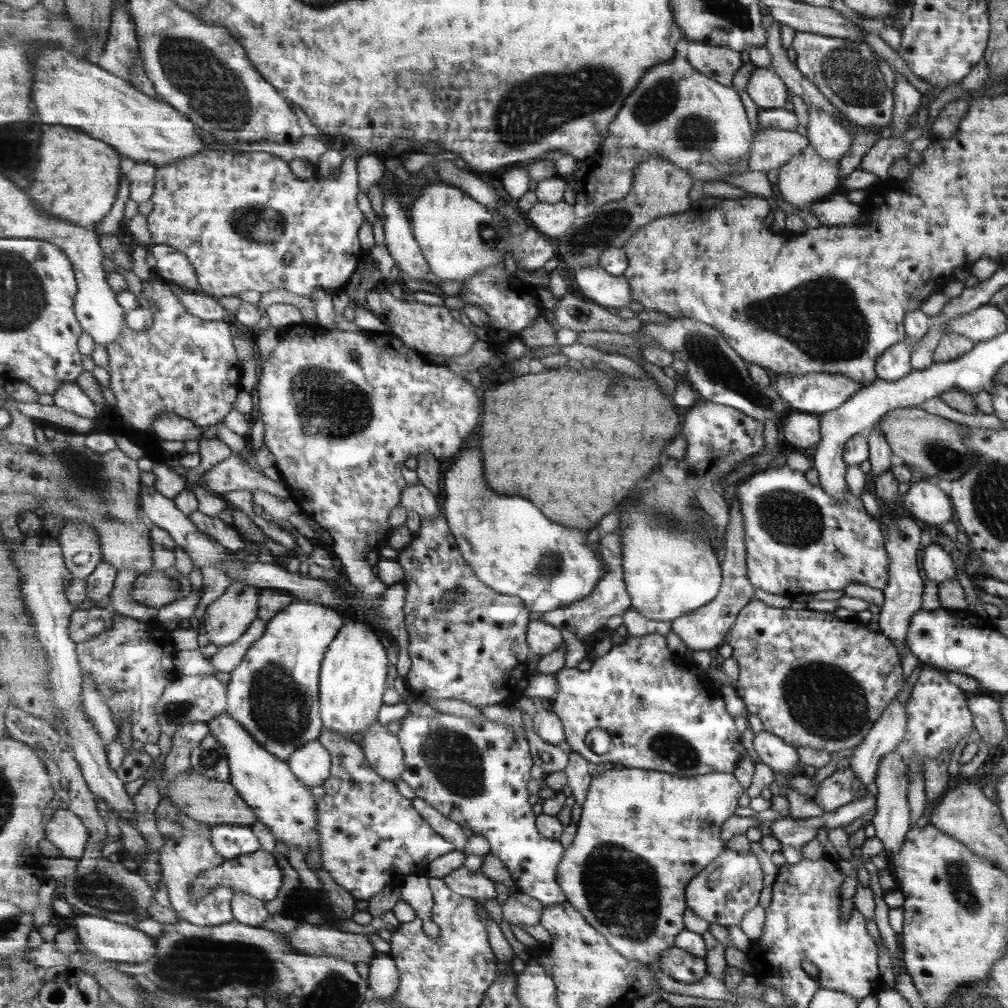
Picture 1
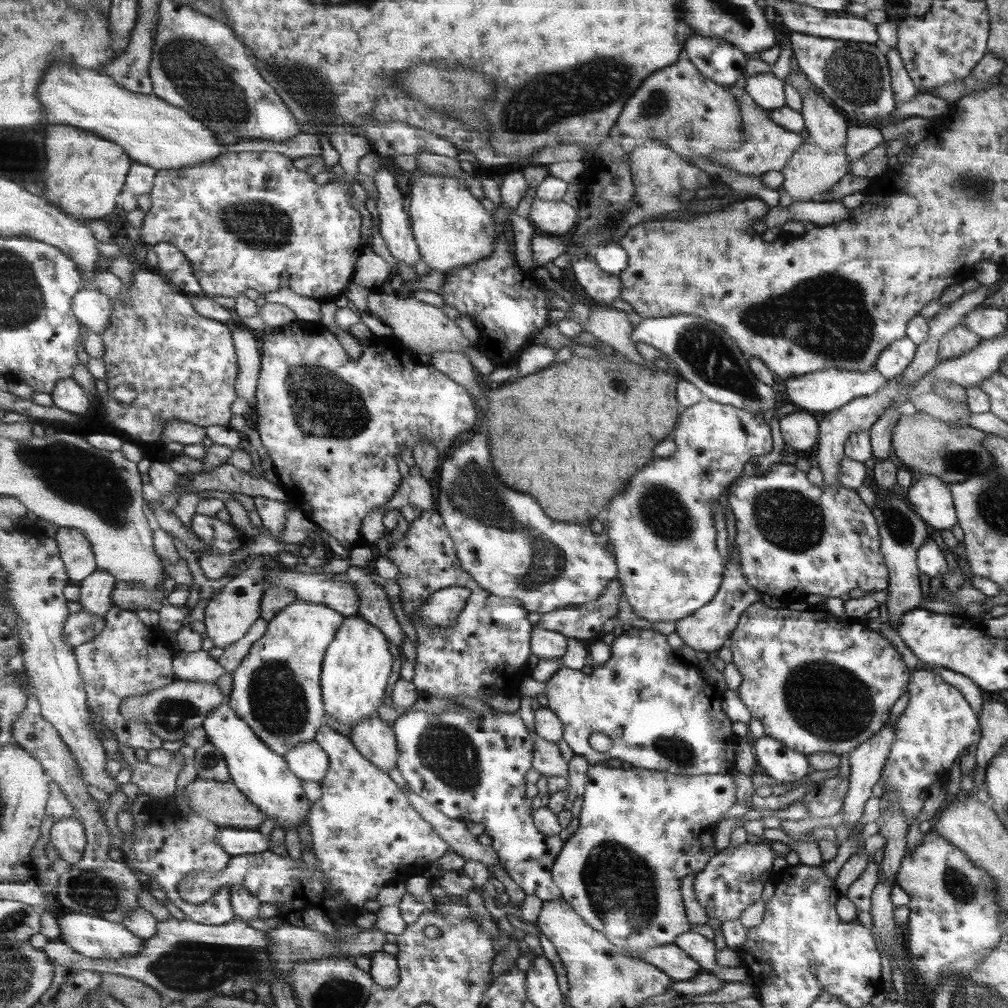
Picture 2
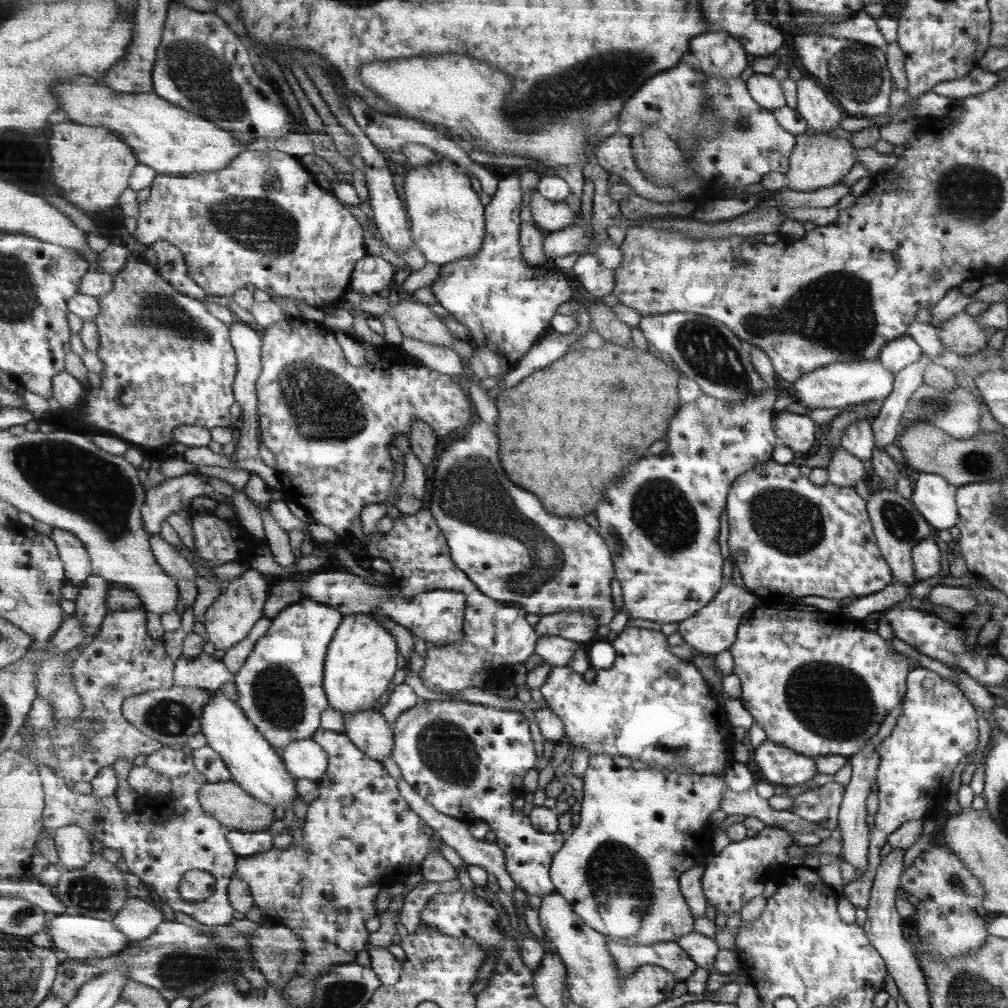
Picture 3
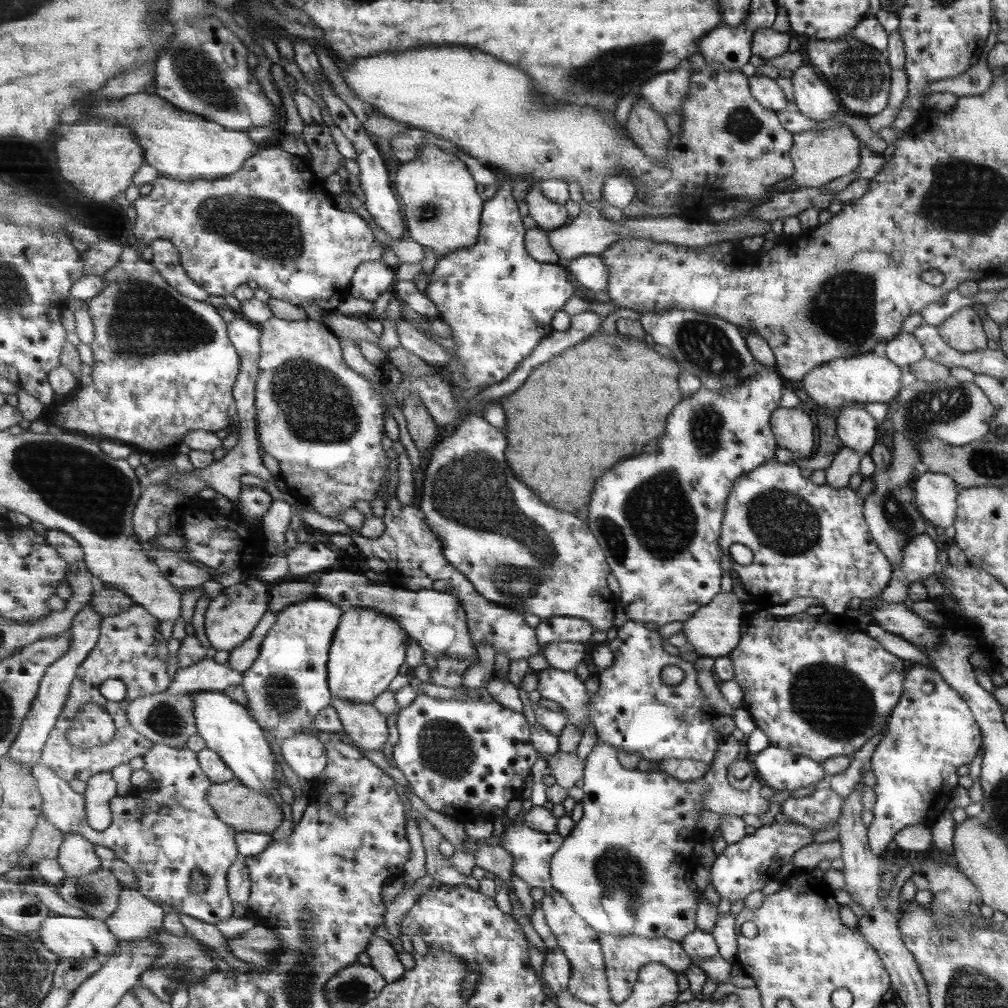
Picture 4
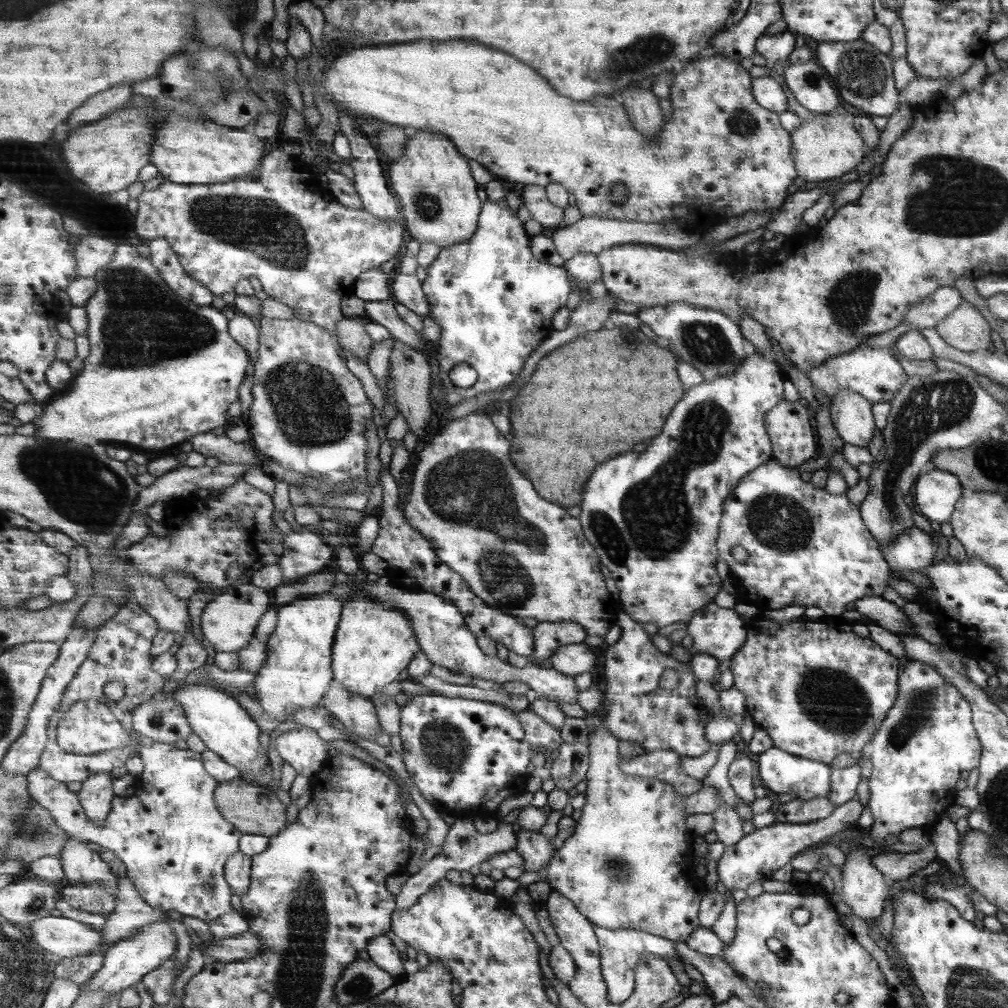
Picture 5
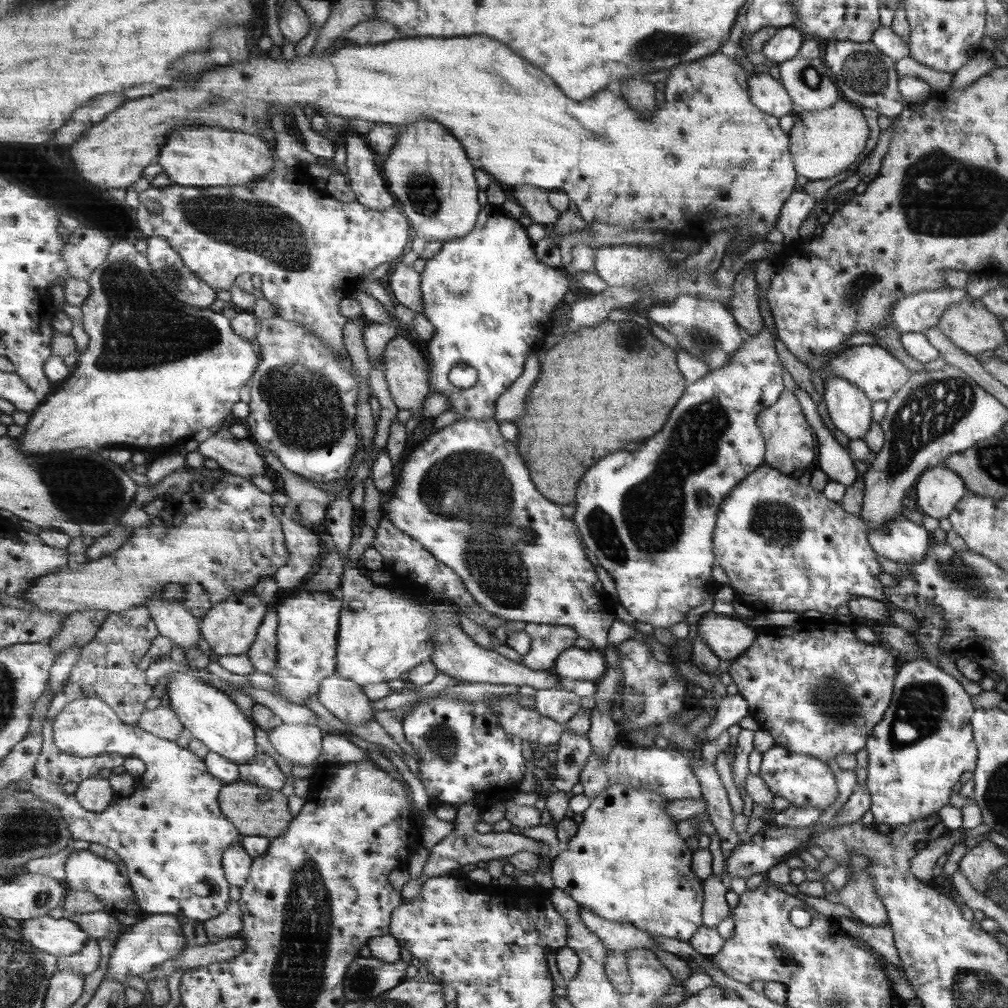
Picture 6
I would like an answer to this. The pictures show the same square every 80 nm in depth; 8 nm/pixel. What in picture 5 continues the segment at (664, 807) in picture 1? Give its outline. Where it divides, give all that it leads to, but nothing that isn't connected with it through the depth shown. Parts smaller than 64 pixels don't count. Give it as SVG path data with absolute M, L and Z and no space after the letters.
M605 724L595 726L593 734L589 737L590 740L590 766L588 772L589 782L585 794L587 796L587 806L582 810L582 817L578 820L578 825L575 834L564 843L562 848L556 850L555 857L548 865L548 884L552 890L559 891L563 896L571 900L577 909L593 924L609 928L611 931L621 930L637 930L647 932L649 934L660 936L661 938L679 942L685 940L691 935L694 930L699 927L697 915L697 904L699 904L699 887L703 890L703 884L700 886L689 886L693 884L693 878L685 874L685 870L677 870L673 868L673 860L687 860L691 858L691 840L693 835L685 832L685 812L683 812L683 801L685 796L679 796L678 792L673 791L671 786L659 782L659 780L648 780L648 778L637 778L637 776L629 776L621 769L619 754L619 740L615 738L610 728Z

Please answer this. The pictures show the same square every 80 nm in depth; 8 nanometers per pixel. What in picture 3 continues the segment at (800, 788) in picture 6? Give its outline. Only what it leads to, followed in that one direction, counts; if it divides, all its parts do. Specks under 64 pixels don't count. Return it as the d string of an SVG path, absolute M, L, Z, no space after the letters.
M765 739L752 749L750 766L772 786L793 787L811 780L818 768L811 757L801 756Z

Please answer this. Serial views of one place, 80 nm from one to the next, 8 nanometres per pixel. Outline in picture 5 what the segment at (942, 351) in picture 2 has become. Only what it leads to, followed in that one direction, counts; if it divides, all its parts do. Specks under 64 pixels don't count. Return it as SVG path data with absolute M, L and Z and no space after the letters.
M962 301L934 329L951 348L961 352L987 349L991 342L991 326L975 306Z

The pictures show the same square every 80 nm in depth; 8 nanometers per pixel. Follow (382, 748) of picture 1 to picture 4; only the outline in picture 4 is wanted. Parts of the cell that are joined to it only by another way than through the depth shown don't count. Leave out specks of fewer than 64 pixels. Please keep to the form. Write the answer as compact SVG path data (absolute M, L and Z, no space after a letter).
M333 696L332 705L339 712L344 732L357 747L379 750L389 742L389 721L372 704L354 704Z

